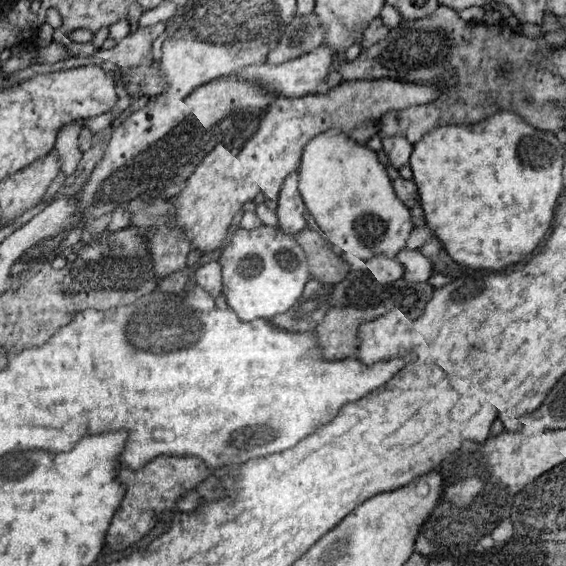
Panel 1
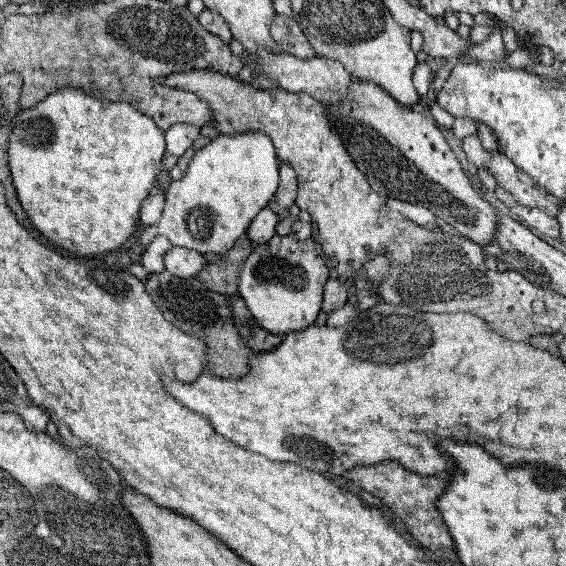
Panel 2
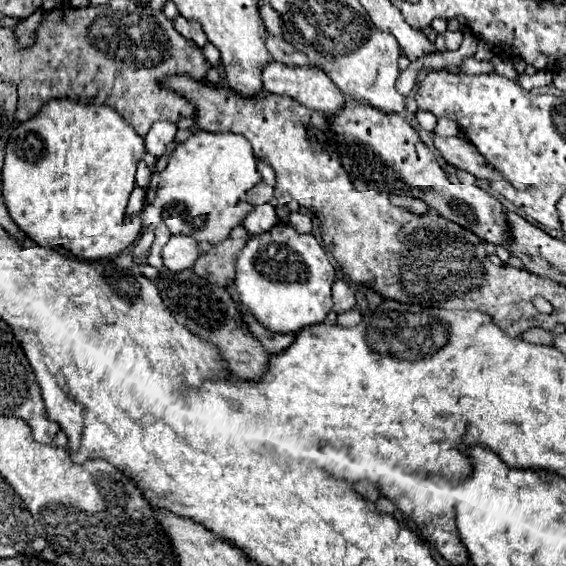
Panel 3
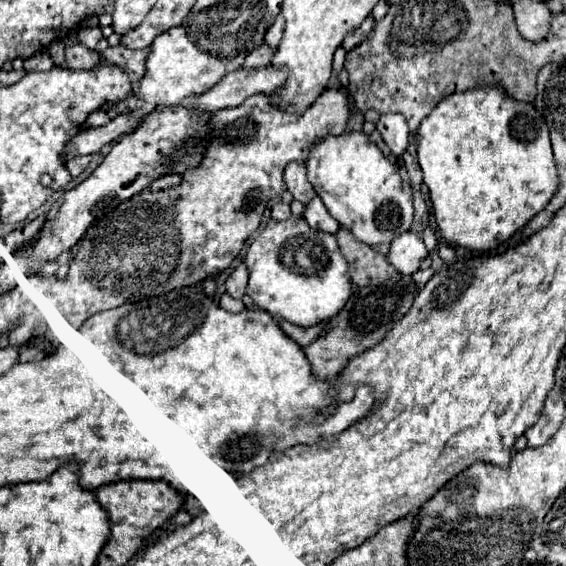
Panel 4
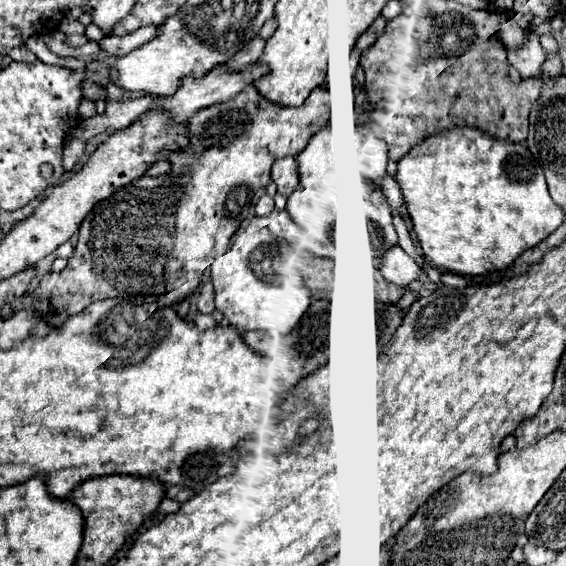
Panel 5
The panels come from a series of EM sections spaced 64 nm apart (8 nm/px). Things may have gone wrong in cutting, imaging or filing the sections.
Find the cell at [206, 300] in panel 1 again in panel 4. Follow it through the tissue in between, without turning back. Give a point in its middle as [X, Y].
[229, 304]

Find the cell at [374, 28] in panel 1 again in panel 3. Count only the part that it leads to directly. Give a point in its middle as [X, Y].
[193, 30]

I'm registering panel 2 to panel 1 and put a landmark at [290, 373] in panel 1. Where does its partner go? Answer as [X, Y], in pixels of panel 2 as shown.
[260, 386]

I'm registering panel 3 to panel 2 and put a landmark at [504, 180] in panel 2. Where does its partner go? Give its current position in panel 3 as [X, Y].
[481, 175]

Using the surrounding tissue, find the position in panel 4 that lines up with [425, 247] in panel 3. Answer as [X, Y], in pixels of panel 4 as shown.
[149, 232]

